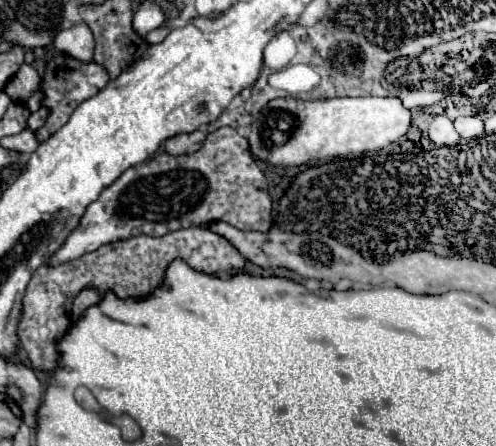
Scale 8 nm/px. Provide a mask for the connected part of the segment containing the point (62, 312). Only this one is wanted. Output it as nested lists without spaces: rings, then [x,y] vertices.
[[[187,227],[171,231],[163,237],[151,235],[135,235],[123,241],[113,241],[101,245],[97,251],[85,253],[75,261],[67,261],[57,267],[39,267],[23,297],[22,319],[18,323],[17,334],[22,348],[29,355],[35,369],[53,371],[57,363],[55,343],[71,325],[71,305],[75,295],[83,287],[97,287],[103,295],[105,291],[115,291],[119,297],[141,297],[151,293],[163,279],[163,273],[169,261],[181,257],[193,269],[229,275],[243,269],[243,255],[221,235],[209,231],[207,227]]]

